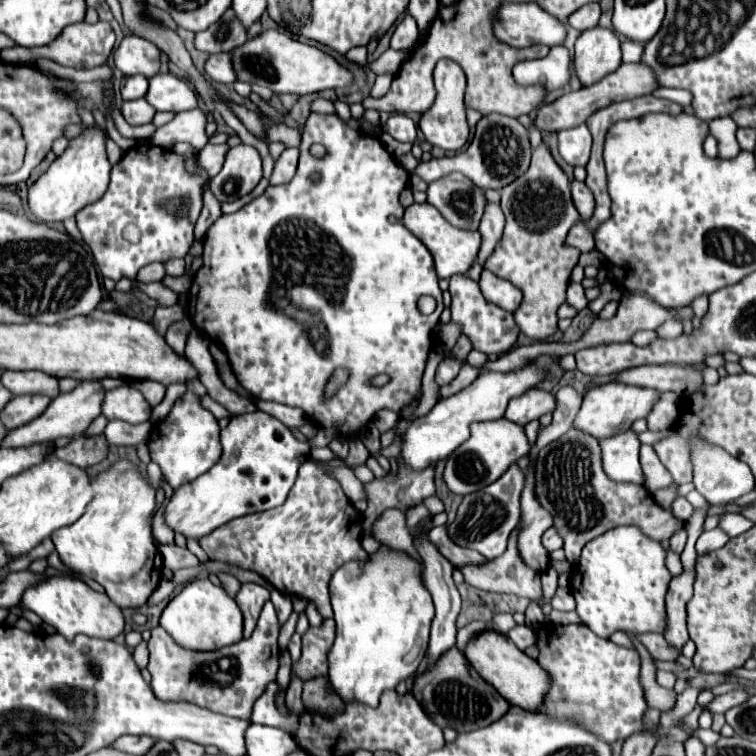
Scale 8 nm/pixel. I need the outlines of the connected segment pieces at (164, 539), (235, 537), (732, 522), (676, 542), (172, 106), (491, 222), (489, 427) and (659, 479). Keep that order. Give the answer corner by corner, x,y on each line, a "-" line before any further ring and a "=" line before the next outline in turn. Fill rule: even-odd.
164,505
158,509
158,513
156,513
156,517
154,517
154,537
156,537
160,543
172,545
172,543
174,543
174,531
164,525
162,515
164,515
=
308,459
306,463
300,465
298,479
284,505
232,519
226,525
220,525
212,533
198,539
198,543
212,561
226,561
234,567
254,571
262,575
264,579
268,579
276,589
280,589
286,595
302,595
302,597
308,597
310,601
316,601
320,615
328,619
332,617
330,591
328,591
332,573
346,561
368,559
368,553
360,545
360,537
362,537
360,521
362,521
362,515
356,511
352,501
344,495
340,483
328,477
312,459
=
724,513
722,521
720,521
720,529
724,529
730,537
742,535
742,533
748,531
750,527
754,527
754,523
748,521
746,517
742,517
740,513
=
680,521
680,527
678,527
676,533
670,537
670,549
676,551
676,553
682,553
684,545
686,545
686,531
684,531
684,527
682,527
682,521
=
158,73
150,79
150,89
148,89
146,101
156,111
178,113
178,111
198,107
198,97
196,97
194,89
172,73
=
486,201
484,217
480,223
480,235
482,235
482,245
480,245
480,253
478,253
480,265
484,265
488,255
494,251
496,243
502,237
502,229
504,229
504,213
502,213
500,205
=
502,417
496,421
472,423
470,427
474,429
474,433
448,457
448,463
444,469
444,481
448,489
458,495
468,495
488,487
490,483
500,479
502,473
508,471
512,463
516,463
520,457
528,455
530,451
530,443
526,439
524,427
516,425
514,421
508,421
=
642,447
640,449
640,465
642,465
642,471
646,475
644,485
646,485
646,489
650,493
654,493
660,487
670,487
674,483
668,469
660,463
654,447

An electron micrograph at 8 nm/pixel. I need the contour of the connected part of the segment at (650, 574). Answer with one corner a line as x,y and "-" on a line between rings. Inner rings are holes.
616,527
588,541
572,579
572,593
578,603
576,613
604,639
614,631
632,631
636,635
664,633
664,597
672,579
664,559
666,549
636,527

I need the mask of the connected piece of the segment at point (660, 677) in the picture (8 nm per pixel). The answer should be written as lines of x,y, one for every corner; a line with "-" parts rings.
656,671
656,683
660,685
660,687
666,687
666,689
672,689
674,687
674,683
676,683
676,675
674,673
670,673
670,671

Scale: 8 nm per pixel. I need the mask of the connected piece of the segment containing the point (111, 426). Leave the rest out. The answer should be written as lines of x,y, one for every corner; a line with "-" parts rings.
110,421
104,429
104,435
112,445
138,445
148,439
150,429
150,423
128,425
126,421

